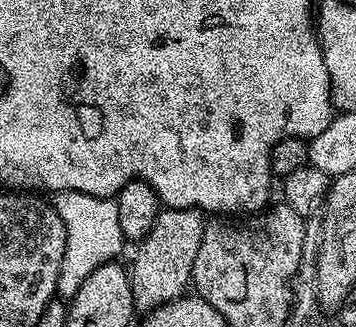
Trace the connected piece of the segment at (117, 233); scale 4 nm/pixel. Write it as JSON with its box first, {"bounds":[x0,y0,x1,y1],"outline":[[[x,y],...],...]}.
{"bounds":[52,191,126,299],"outline":[[[64,191],[53,194],[52,204],[62,224],[62,230],[66,233],[57,294],[61,298],[69,299],[76,295],[76,291],[83,286],[92,271],[117,258],[115,256],[121,251],[122,245],[125,246],[126,240],[120,229],[117,200]]]}

